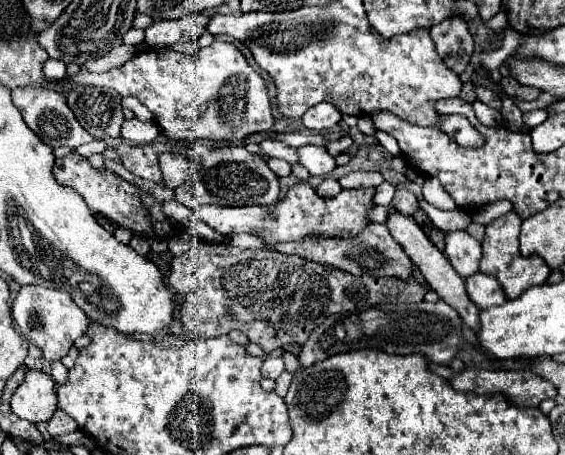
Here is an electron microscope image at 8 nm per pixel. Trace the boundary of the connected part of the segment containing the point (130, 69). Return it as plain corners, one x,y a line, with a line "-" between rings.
225,41
199,49
197,57
169,49
153,49
105,73
91,73
87,67
81,67
69,79
75,85
109,87
121,97
137,97
155,115
157,125
163,129
161,133
175,141
211,139
233,143
253,133
271,131
275,125
265,79
247,63
233,43

